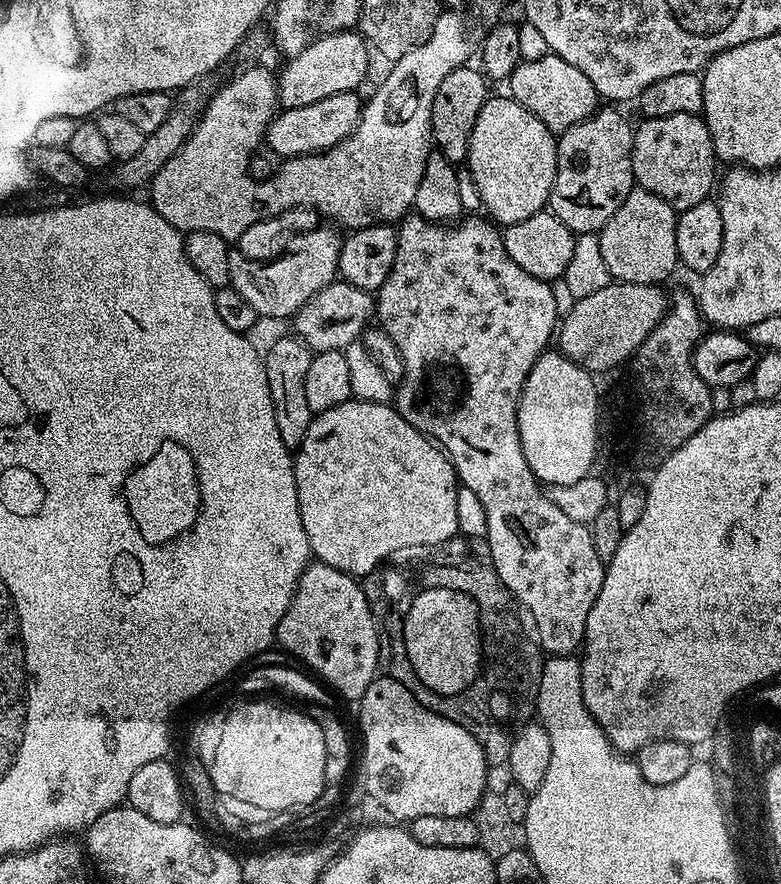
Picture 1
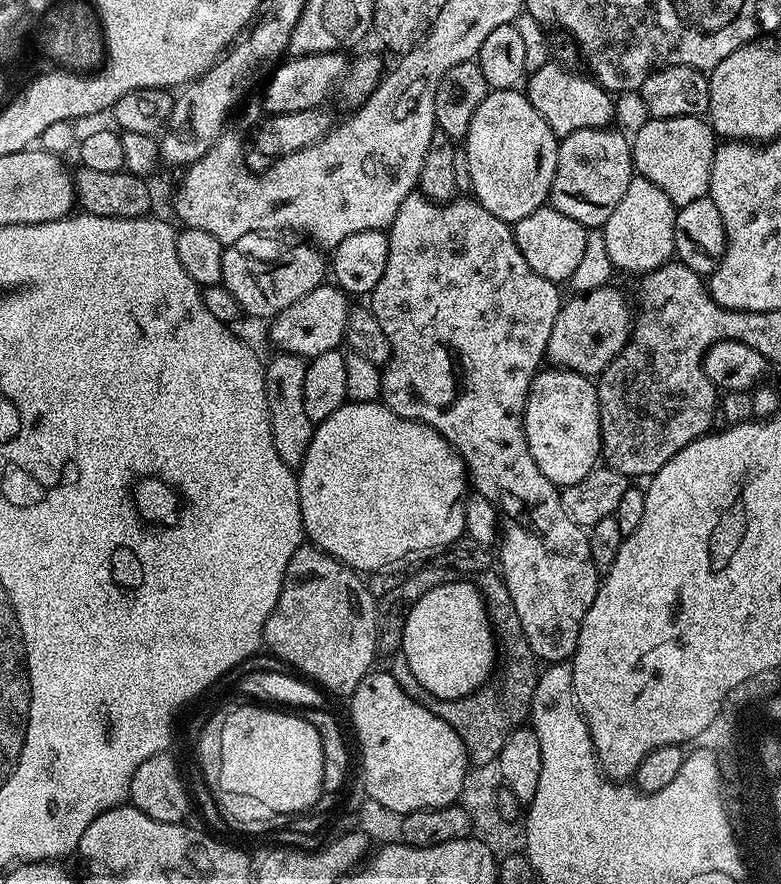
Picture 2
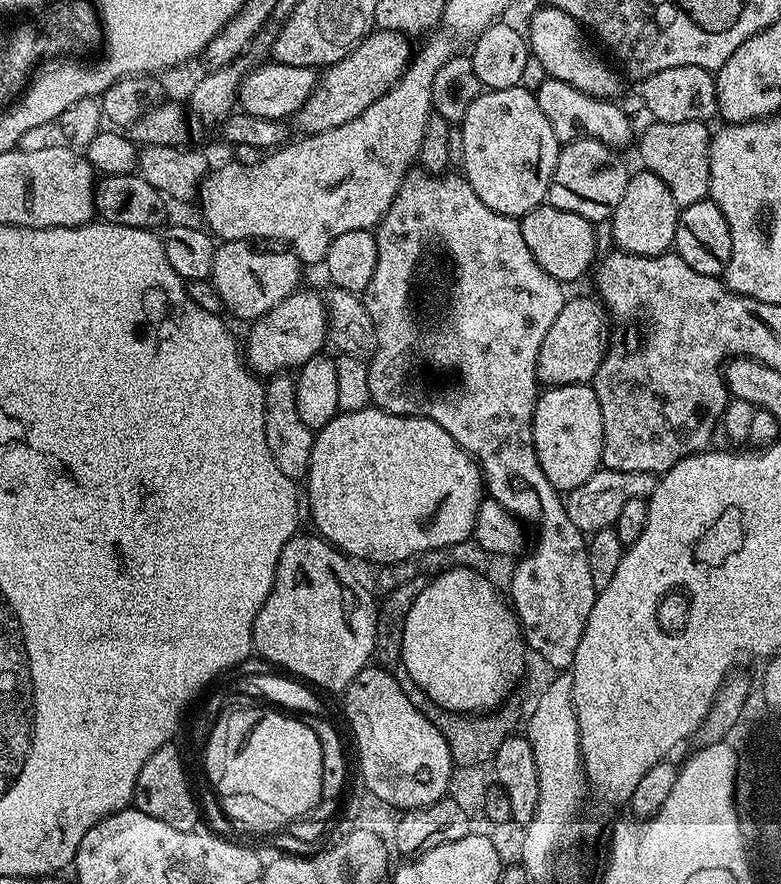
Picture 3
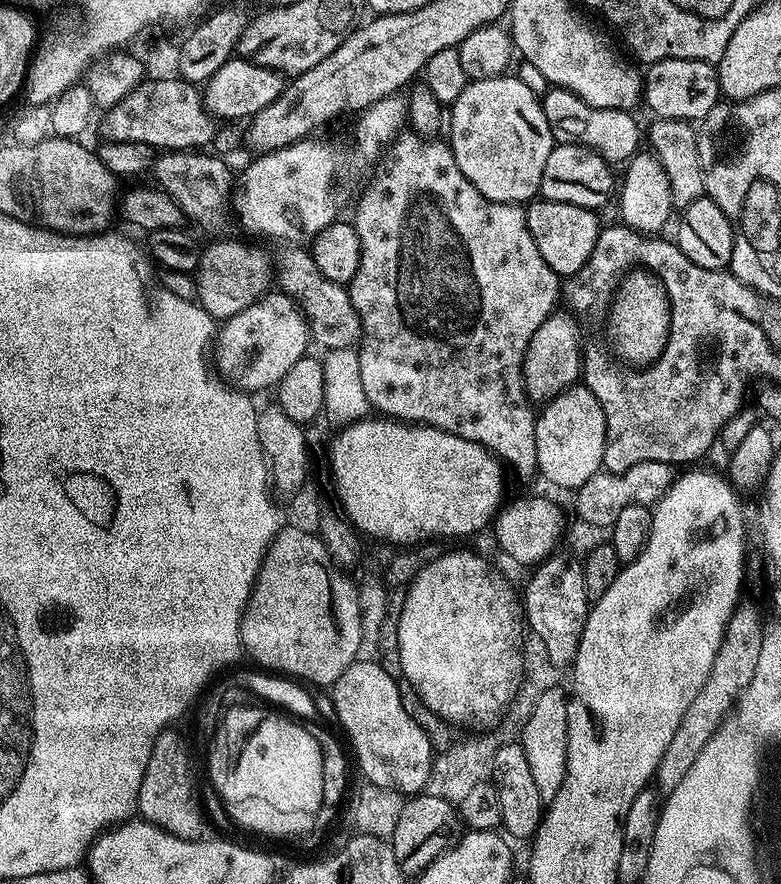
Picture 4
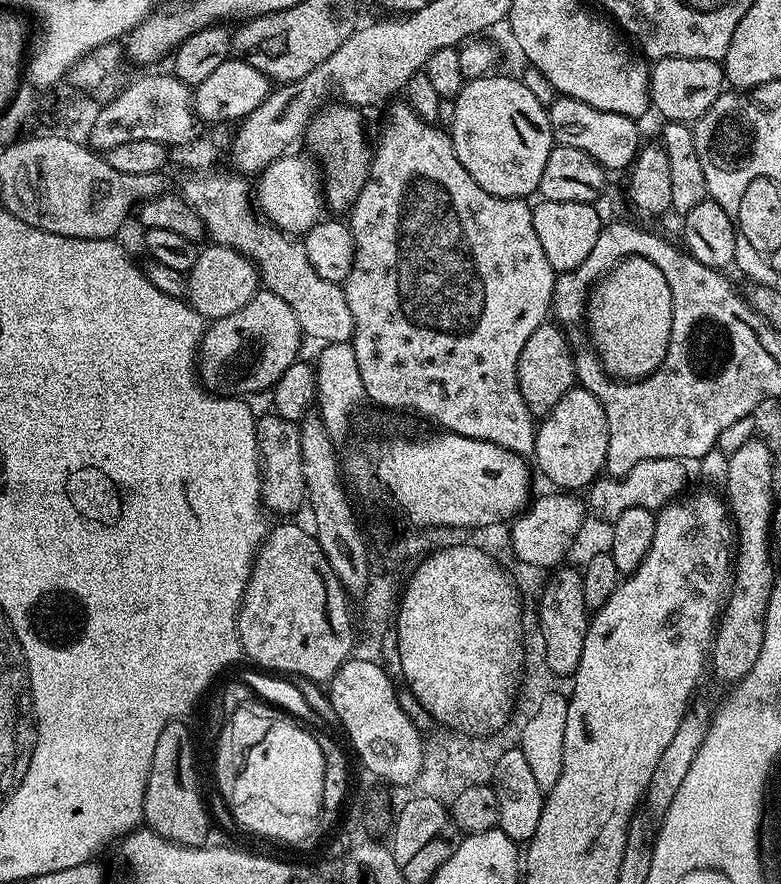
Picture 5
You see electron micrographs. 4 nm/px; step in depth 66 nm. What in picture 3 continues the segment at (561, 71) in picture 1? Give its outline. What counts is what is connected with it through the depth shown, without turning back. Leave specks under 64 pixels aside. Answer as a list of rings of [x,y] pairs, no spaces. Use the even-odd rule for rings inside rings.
[[[551,78],[535,88],[534,95],[542,114],[546,114],[546,122],[550,122],[550,130],[554,130],[554,138],[562,142],[573,139],[574,134],[583,134],[587,139],[619,149],[620,144],[626,143],[632,136],[632,124],[627,114],[611,99],[591,96],[566,82]]]

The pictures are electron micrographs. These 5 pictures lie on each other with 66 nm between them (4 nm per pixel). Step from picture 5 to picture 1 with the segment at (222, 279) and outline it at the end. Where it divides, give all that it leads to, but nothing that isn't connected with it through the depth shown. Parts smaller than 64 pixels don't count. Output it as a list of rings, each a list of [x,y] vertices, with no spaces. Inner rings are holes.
[[[321,226],[307,233],[299,241],[301,244],[297,246],[296,252],[288,250],[268,263],[248,261],[242,255],[233,255],[230,264],[231,287],[242,294],[250,306],[254,306],[257,317],[273,316],[276,320],[283,316],[295,317],[298,309],[306,306],[322,289],[334,283],[340,270],[342,236],[335,232],[335,227],[329,227]]]

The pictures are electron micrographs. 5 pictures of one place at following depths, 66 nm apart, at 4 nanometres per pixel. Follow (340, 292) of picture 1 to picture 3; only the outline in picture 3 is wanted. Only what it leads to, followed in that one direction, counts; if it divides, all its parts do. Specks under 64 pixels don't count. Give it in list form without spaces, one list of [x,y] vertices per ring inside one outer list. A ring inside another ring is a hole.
[[[297,290],[282,302],[251,321],[246,344],[246,363],[257,374],[280,374],[285,370],[299,369],[310,358],[314,358],[325,347],[328,333],[328,310],[323,295]]]

